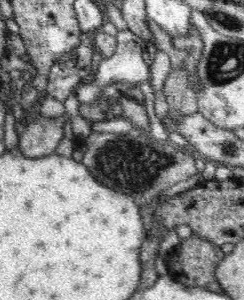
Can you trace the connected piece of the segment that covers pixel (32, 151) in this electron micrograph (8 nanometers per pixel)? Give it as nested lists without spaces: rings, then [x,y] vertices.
[[[29,117],[29,127],[23,135],[19,135],[21,153],[27,161],[45,161],[57,155],[59,141],[63,139],[63,123],[69,117],[47,121]]]

